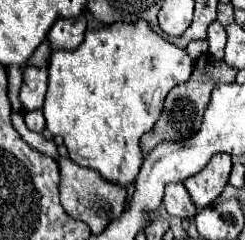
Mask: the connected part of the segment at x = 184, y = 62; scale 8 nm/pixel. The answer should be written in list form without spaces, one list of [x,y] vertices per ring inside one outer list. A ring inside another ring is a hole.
[[[137,21],[113,23],[111,27],[87,31],[85,41],[75,51],[55,51],[49,59],[47,70],[48,89],[43,105],[47,131],[63,137],[73,163],[99,171],[109,183],[127,187],[137,179],[143,163],[141,135],[151,131],[157,123],[163,111],[165,95],[171,91],[171,87],[177,87],[189,79],[193,59],[185,49],[171,45],[151,31],[147,21]]]

